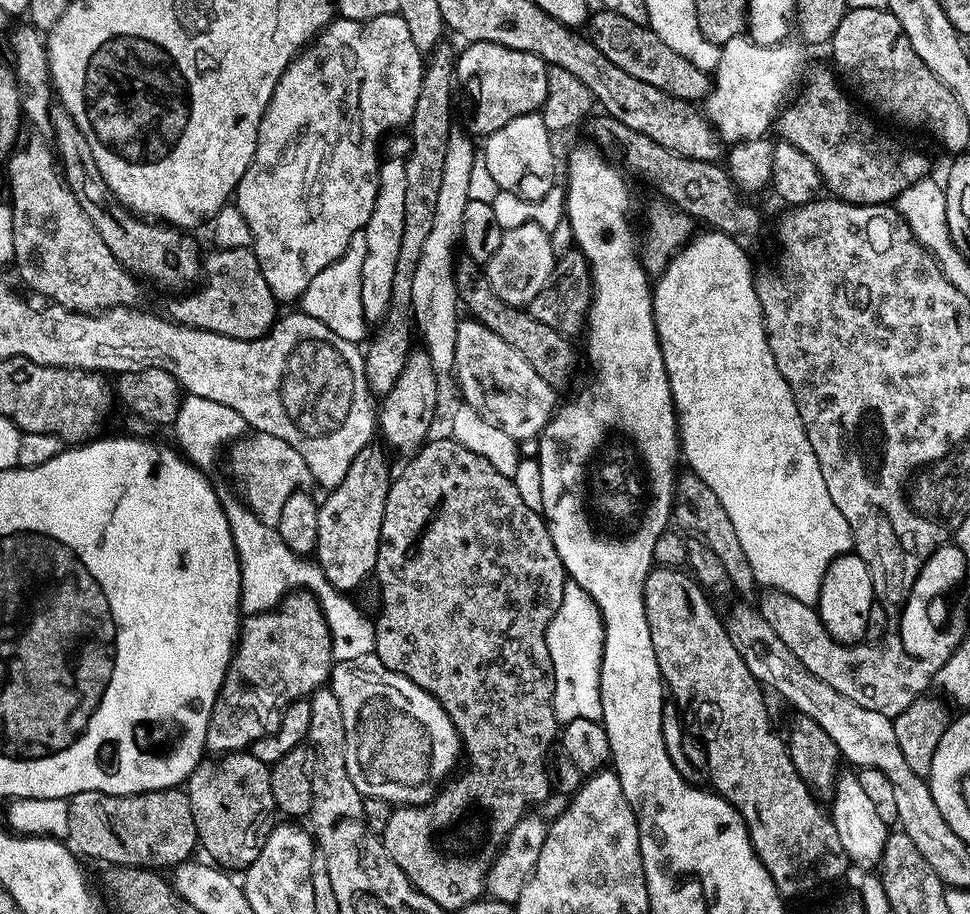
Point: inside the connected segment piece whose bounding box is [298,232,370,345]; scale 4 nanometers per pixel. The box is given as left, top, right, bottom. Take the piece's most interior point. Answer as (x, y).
(334, 297)

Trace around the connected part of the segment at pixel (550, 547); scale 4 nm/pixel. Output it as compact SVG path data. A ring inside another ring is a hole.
M452 438L446 440L429 439L424 447L407 461L404 473L391 481L389 494L386 498L385 517L382 518L381 540L378 546L374 580L380 583L380 600L384 609L380 617L375 617L376 651L375 659L390 670L400 672L410 682L422 686L439 704L450 714L454 726L458 730L462 741L462 752L466 757L466 764L472 769L460 780L459 800L474 800L480 798L480 810L472 810L472 820L500 820L502 814L517 824L523 820L526 813L535 806L543 805L550 795L550 781L546 765L550 760L550 753L558 740L558 721L552 709L552 695L554 694L554 674L550 662L550 650L546 646L546 630L562 602L566 573L558 552L554 550L554 542L548 533L548 525L537 509L528 508L522 502L522 494L518 494L515 479L504 477L486 460L485 457L472 453L455 442Z

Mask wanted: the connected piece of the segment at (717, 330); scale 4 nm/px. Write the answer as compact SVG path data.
M704 230L704 233L693 235L692 239L673 256L672 261L664 267L655 281L652 293L652 317L656 320L656 333L660 339L662 358L666 362L666 374L672 391L672 405L676 407L676 419L680 433L680 446L683 459L688 459L691 471L697 480L701 480L714 490L718 502L730 514L730 522L734 526L734 534L738 534L738 542L742 542L742 550L746 550L746 559L750 562L750 570L754 570L757 585L765 589L779 592L782 596L796 598L798 602L815 605L820 599L820 587L824 581L826 570L840 556L849 555L853 551L852 531L842 518L842 510L834 506L834 498L830 498L830 490L826 490L826 478L822 478L822 470L818 466L818 458L806 438L806 430L802 426L802 418L798 414L798 406L786 378L776 365L774 354L768 345L768 336L764 332L764 315L760 299L756 293L756 282L752 264L748 261L749 253L736 241L735 236L727 236L715 230Z

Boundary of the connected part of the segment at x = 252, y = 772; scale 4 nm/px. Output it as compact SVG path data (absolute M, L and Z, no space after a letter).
M248 750L205 759L192 771L186 791L194 810L199 847L208 851L207 859L211 863L225 870L247 870L258 858L278 820L271 777L271 767L258 762Z

